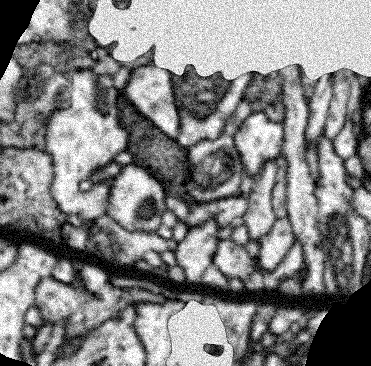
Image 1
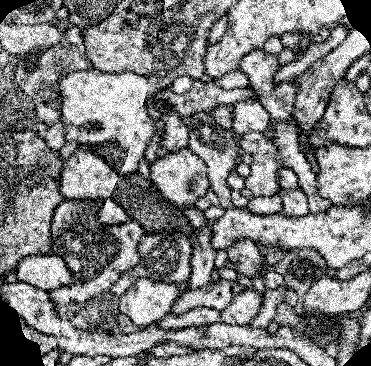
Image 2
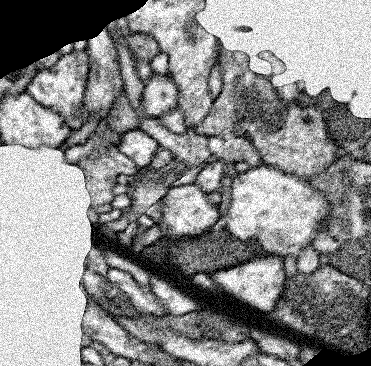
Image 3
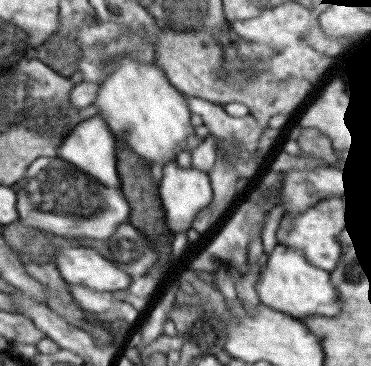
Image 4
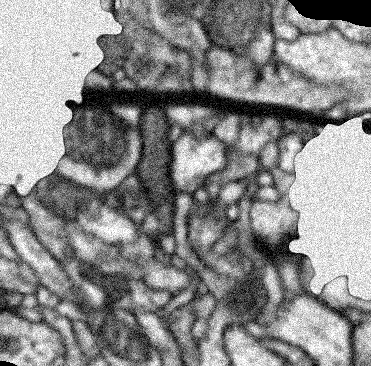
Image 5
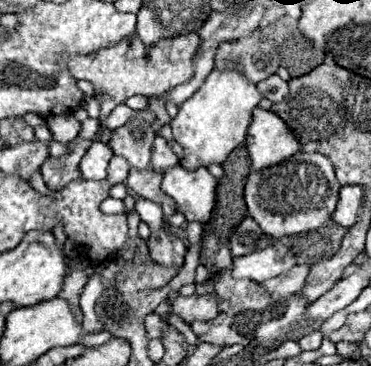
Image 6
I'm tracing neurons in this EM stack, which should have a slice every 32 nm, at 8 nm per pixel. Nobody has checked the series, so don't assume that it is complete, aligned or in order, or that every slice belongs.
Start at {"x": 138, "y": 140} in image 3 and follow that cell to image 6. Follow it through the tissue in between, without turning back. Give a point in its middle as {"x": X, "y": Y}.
{"x": 94, "y": 165}

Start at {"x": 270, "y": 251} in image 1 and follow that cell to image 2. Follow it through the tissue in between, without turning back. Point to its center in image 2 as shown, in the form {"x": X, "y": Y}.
{"x": 243, "y": 308}

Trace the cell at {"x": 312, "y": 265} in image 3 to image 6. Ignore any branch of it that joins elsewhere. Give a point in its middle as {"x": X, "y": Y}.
{"x": 275, "y": 89}

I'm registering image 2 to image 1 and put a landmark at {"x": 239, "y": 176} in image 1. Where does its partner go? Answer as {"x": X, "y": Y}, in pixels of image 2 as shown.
{"x": 174, "y": 278}

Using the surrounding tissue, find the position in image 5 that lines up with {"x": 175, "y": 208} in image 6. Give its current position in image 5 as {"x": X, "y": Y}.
{"x": 206, "y": 183}

